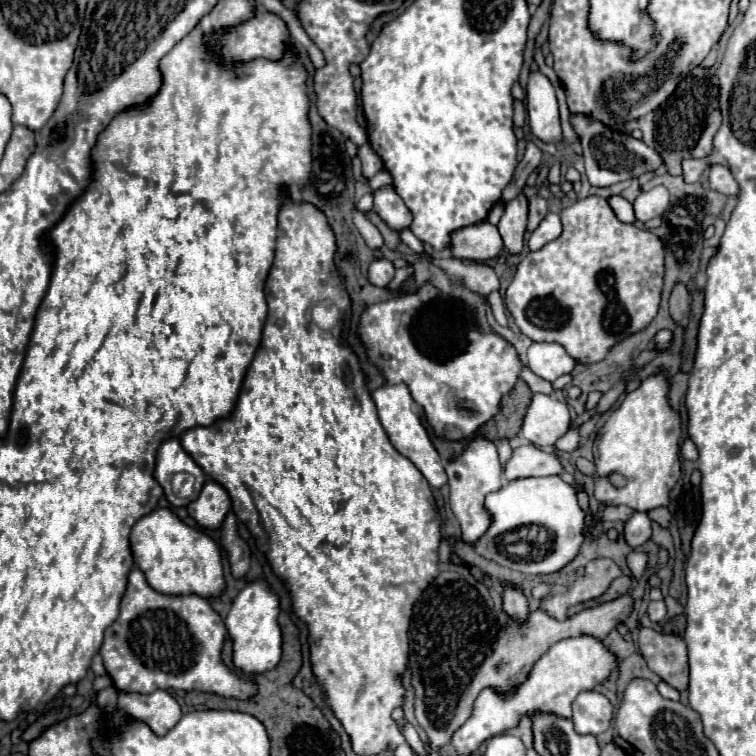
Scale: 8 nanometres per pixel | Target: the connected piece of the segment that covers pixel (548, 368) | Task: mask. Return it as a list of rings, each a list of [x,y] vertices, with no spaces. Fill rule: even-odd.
[[[534,342],[528,348],[526,362],[534,374],[538,374],[548,382],[554,382],[562,374],[570,374],[576,366],[576,362],[568,356],[568,352],[560,344],[546,344],[546,342],[542,344]]]

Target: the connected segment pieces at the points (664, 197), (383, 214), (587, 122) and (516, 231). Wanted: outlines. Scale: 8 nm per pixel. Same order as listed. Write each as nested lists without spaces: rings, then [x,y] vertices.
[[[656,186],[648,192],[642,192],[634,202],[638,222],[648,222],[656,216],[662,216],[664,208],[668,208],[668,190],[664,186]]]
[[[382,186],[374,192],[374,210],[392,230],[404,230],[412,222],[412,214],[404,208],[404,202],[392,186]]]
[[[570,114],[570,124],[572,124],[576,136],[580,136],[584,168],[586,168],[586,176],[592,186],[600,186],[600,188],[612,186],[620,180],[642,176],[648,170],[656,172],[664,164],[662,156],[656,150],[648,148],[642,140],[636,140],[630,134],[612,130],[612,128],[604,126],[602,122],[592,120],[584,114]]]
[[[520,192],[512,202],[506,204],[504,216],[500,218],[500,224],[498,224],[504,246],[512,254],[518,254],[522,250],[526,218],[528,218],[528,200],[526,200],[524,192]]]

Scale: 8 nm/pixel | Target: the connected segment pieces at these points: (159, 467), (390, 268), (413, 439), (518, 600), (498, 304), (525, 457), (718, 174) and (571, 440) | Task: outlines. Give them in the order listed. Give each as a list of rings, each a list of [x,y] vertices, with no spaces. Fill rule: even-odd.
[[[170,438],[170,440],[164,440],[156,452],[156,470],[154,470],[154,476],[156,480],[160,482],[160,486],[164,488],[164,494],[166,498],[170,500],[172,506],[186,506],[188,502],[192,502],[196,498],[196,494],[200,492],[200,488],[204,486],[204,470],[188,456],[188,452],[182,448],[180,440],[178,438]],[[176,472],[188,472],[196,478],[196,484],[194,484],[194,494],[190,498],[178,498],[172,494],[172,488],[170,488],[170,480]]]
[[[382,258],[382,260],[374,260],[374,262],[370,264],[370,268],[368,268],[368,278],[370,278],[372,284],[376,284],[376,286],[388,286],[388,282],[394,278],[394,272],[396,272],[394,264],[392,264],[390,260]]]
[[[386,384],[382,388],[378,388],[376,392],[372,392],[372,400],[378,408],[378,416],[380,416],[380,422],[384,426],[384,430],[388,432],[392,444],[396,446],[396,450],[406,456],[408,460],[412,460],[416,464],[416,468],[424,474],[424,478],[430,482],[432,488],[440,488],[448,482],[448,476],[444,472],[444,466],[442,466],[442,458],[440,454],[436,452],[434,444],[430,442],[430,436],[426,432],[426,428],[422,426],[422,420],[416,412],[416,404],[410,396],[410,390],[406,384]]]
[[[508,586],[506,592],[504,592],[502,608],[504,608],[504,612],[508,612],[514,620],[520,620],[520,622],[526,620],[528,614],[530,614],[530,608],[528,608],[526,596],[524,596],[518,588],[512,588],[512,586]]]
[[[494,291],[488,296],[488,303],[496,321],[501,326],[507,326],[508,319],[505,312],[506,309],[504,305],[504,300],[501,297],[499,291]]]
[[[528,444],[512,452],[512,458],[506,462],[506,468],[504,468],[504,478],[512,482],[518,478],[550,476],[550,474],[560,474],[560,472],[564,472],[564,468],[558,462],[556,454],[542,452],[536,446]]]
[[[718,164],[710,166],[710,178],[708,180],[710,180],[710,188],[720,192],[720,194],[726,194],[726,196],[738,194],[738,184],[726,166],[718,166]]]
[[[570,428],[560,440],[556,440],[554,444],[554,450],[560,450],[560,452],[574,452],[578,448],[578,428]]]

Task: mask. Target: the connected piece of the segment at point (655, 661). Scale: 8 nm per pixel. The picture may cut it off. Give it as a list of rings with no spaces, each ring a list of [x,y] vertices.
[[[640,628],[640,654],[648,662],[648,668],[656,672],[664,682],[674,686],[676,690],[686,690],[688,688],[688,656],[686,656],[686,644],[680,636],[674,634],[660,634],[652,628]]]

